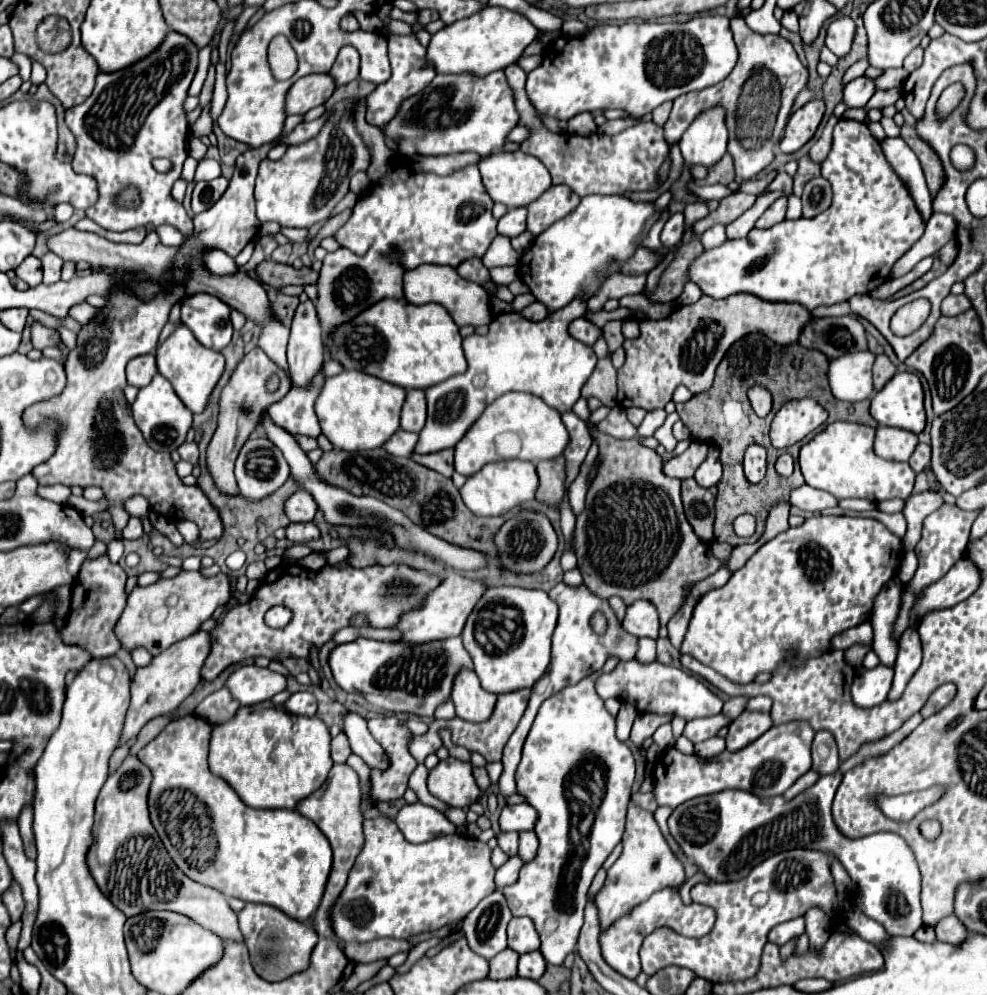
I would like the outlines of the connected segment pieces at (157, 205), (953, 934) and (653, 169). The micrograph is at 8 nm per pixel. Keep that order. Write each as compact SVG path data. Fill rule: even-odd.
M168 31L166 39L162 45L146 55L146 59L132 63L130 67L124 67L122 71L100 71L96 75L96 87L92 95L70 109L66 109L66 125L70 127L72 135L76 137L76 153L72 159L72 169L76 173L86 173L92 175L98 181L98 203L90 209L86 209L86 215L94 219L100 227L110 229L110 231L128 231L134 227L144 227L144 225L174 225L184 237L194 235L194 223L182 203L178 203L172 197L172 185L182 173L182 163L188 157L186 153L186 139L188 139L188 121L186 121L186 111L184 111L184 101L188 97L188 87L194 79L194 73L198 69L198 53L200 49L186 39L186 35L178 35L178 31ZM158 157L166 157L172 163L172 169L168 173L158 173L152 167L152 161ZM136 187L140 193L140 205L132 207L122 207L116 203L118 195L128 189Z
M954 915L942 919L934 929L936 929L938 941L942 941L942 943L956 943L958 945L968 939L966 927L962 923L958 923L958 917L954 917Z
M510 65L504 69L506 79L510 83L510 89L514 91L516 109L520 115L518 125L526 127L530 131L530 137L520 143L520 149L524 153L530 153L538 157L544 167L552 175L554 185L568 185L578 197L590 195L590 193L602 193L602 195L616 195L616 193L636 193L636 191L656 191L660 189L660 177L658 171L662 163L668 157L668 145L662 135L662 127L650 123L634 125L618 135L574 135L574 133L554 133L550 131L542 119L538 117L534 105L530 103L524 83L526 73L518 65Z

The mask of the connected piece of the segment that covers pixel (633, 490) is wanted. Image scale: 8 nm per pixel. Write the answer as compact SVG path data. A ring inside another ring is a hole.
M594 431L594 437L598 439L600 445L602 463L598 467L596 479L588 489L586 507L576 517L574 551L578 557L578 567L582 571L582 577L586 575L586 587L590 587L590 591L596 593L598 597L608 599L612 595L618 595L624 599L626 605L634 603L636 599L648 599L656 605L660 613L660 625L666 625L676 615L676 611L680 611L682 601L686 601L692 587L698 581L712 575L720 565L712 557L710 547L696 537L694 529L686 521L680 499L680 485L682 485L680 479L694 477L700 463L708 457L708 445L692 441L682 455L670 459L664 465L664 459L654 449L644 447L636 437L614 439L598 431Z

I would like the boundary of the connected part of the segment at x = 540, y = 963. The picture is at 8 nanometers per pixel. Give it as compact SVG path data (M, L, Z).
M532 951L532 953L520 955L520 963L518 963L518 975L520 977L540 979L544 969L546 969L546 961L544 961L540 951Z

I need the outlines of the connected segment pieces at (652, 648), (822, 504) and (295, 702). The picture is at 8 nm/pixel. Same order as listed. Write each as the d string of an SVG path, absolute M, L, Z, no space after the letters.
M640 639L640 645L638 645L638 653L636 653L636 659L648 663L650 659L654 661L656 659L656 641L654 639Z
M802 485L798 489L794 489L790 493L790 503L796 505L802 511L810 511L810 513L818 513L822 509L828 507L836 507L838 501L834 495L822 491L822 489L814 489L810 485Z
M302 691L302 693L294 693L288 697L288 701L284 703L284 709L288 713L294 713L294 715L308 715L312 717L316 713L316 699L312 693L308 691Z

